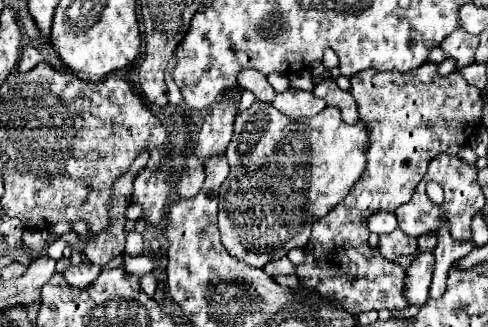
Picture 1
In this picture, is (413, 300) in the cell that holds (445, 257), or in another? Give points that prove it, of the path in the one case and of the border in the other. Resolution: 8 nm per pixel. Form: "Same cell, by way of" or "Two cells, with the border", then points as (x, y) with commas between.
Two cells, with the border (429, 298), (429, 289), (432, 283), (433, 271), (435, 268), (435, 256), (433, 252)

